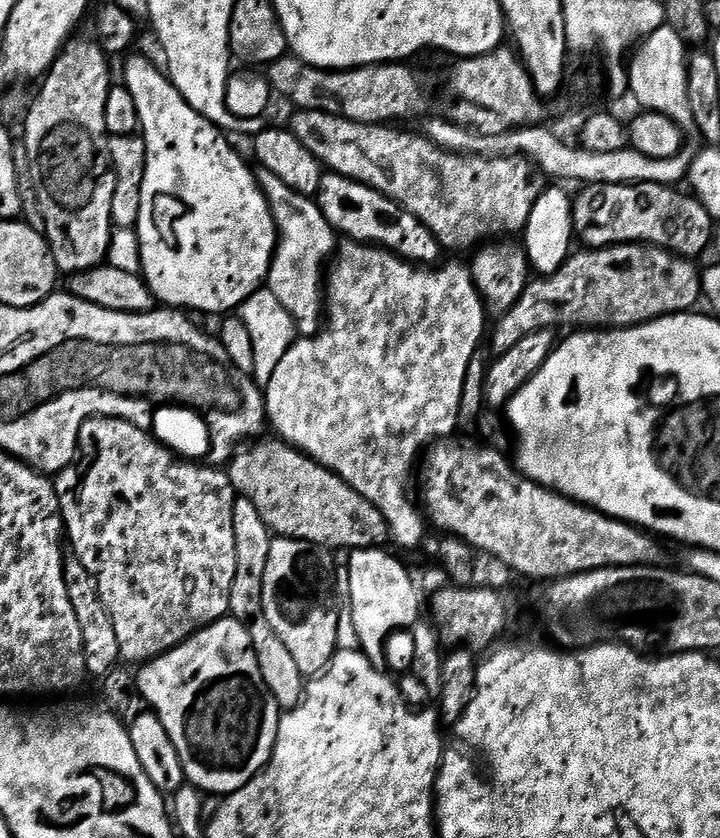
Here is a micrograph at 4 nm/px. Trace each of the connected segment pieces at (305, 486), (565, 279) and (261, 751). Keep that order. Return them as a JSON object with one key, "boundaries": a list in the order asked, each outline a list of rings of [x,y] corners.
{"boundaries":[[[[260,442],[233,451],[226,471],[234,491],[254,502],[254,510],[269,532],[285,540],[315,544],[321,550],[374,548],[389,543],[388,524],[382,513],[344,480],[283,442],[256,443]]],[[[614,244],[611,248],[589,248],[587,250],[573,251],[568,260],[562,267],[552,276],[533,279],[525,286],[521,297],[514,302],[514,306],[507,313],[500,316],[495,321],[496,325],[491,325],[490,338],[492,334],[492,353],[493,357],[506,354],[506,350],[511,350],[517,342],[522,342],[522,338],[526,338],[526,334],[534,334],[543,328],[550,328],[553,330],[561,330],[560,328],[568,328],[564,330],[611,330],[614,328],[633,328],[635,324],[645,324],[651,320],[657,320],[663,316],[673,316],[679,312],[691,312],[697,306],[696,303],[701,303],[702,289],[700,287],[700,278],[702,275],[701,269],[695,268],[691,259],[683,256],[677,256],[673,253],[667,252],[665,248],[658,248],[655,246],[645,246],[643,244]]],[[[215,620],[177,648],[148,661],[135,673],[134,679],[139,699],[145,700],[148,703],[145,705],[166,726],[166,734],[170,734],[170,742],[178,750],[184,779],[189,785],[201,788],[204,794],[223,798],[249,784],[267,766],[276,745],[282,709],[264,685],[252,639],[241,621]]]]}

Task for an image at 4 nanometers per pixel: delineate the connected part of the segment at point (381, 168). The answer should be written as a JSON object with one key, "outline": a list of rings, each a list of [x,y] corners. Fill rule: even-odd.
{"outline":[[[300,110],[295,115],[292,124],[290,123],[290,130],[327,171],[362,182],[378,190],[383,196],[389,196],[395,204],[401,204],[410,214],[414,214],[414,218],[421,220],[445,249],[475,249],[493,238],[508,238],[512,236],[511,232],[523,233],[535,200],[542,191],[542,184],[536,181],[535,174],[516,154],[449,152],[428,139],[427,135],[415,136],[412,132],[399,132],[396,129],[399,127],[396,126],[359,124],[325,112]]]}

